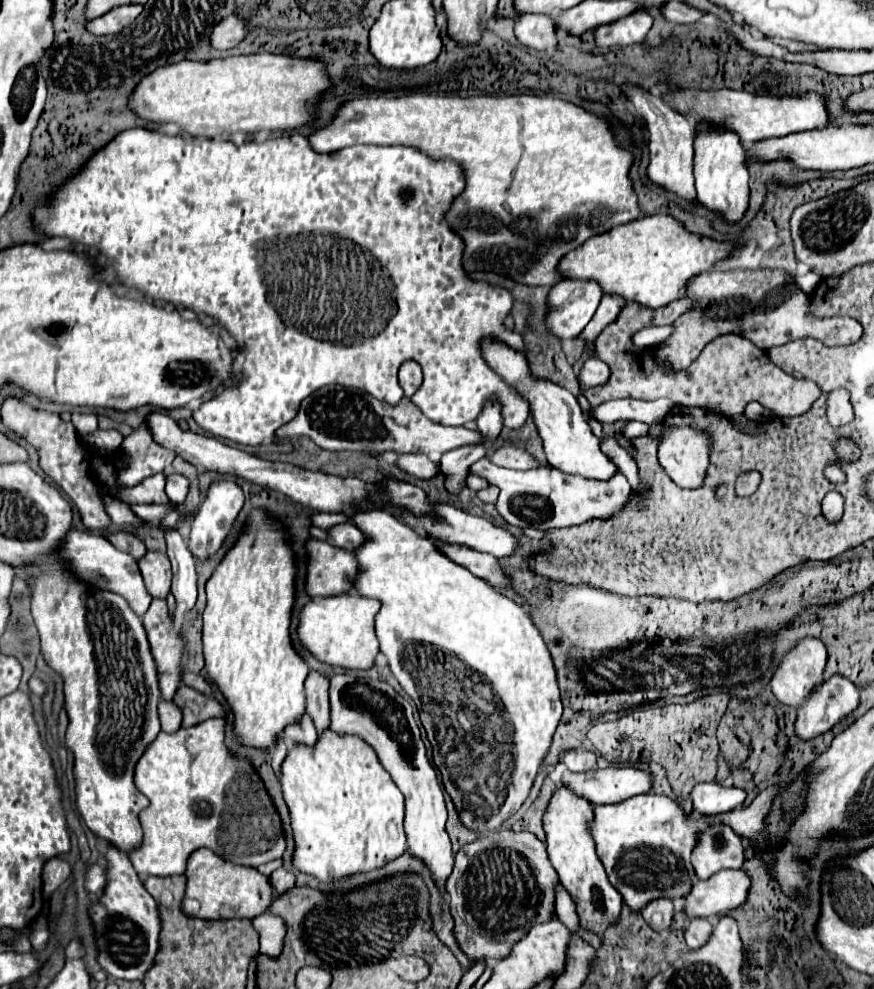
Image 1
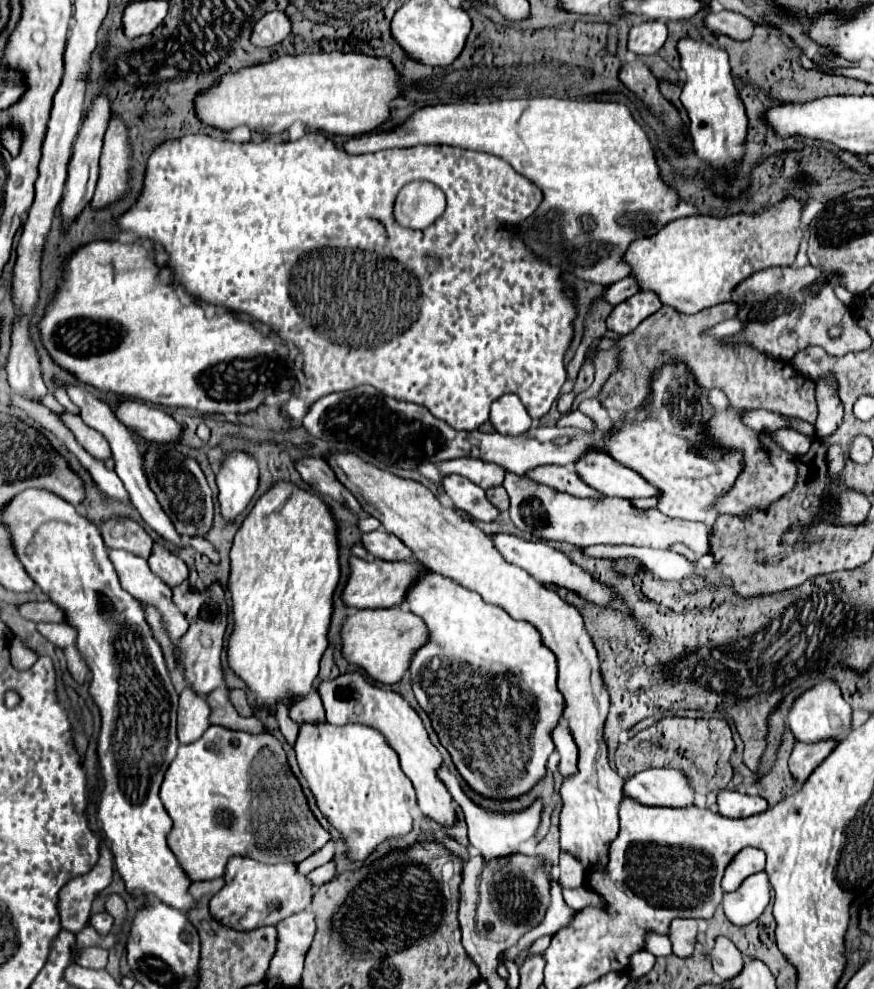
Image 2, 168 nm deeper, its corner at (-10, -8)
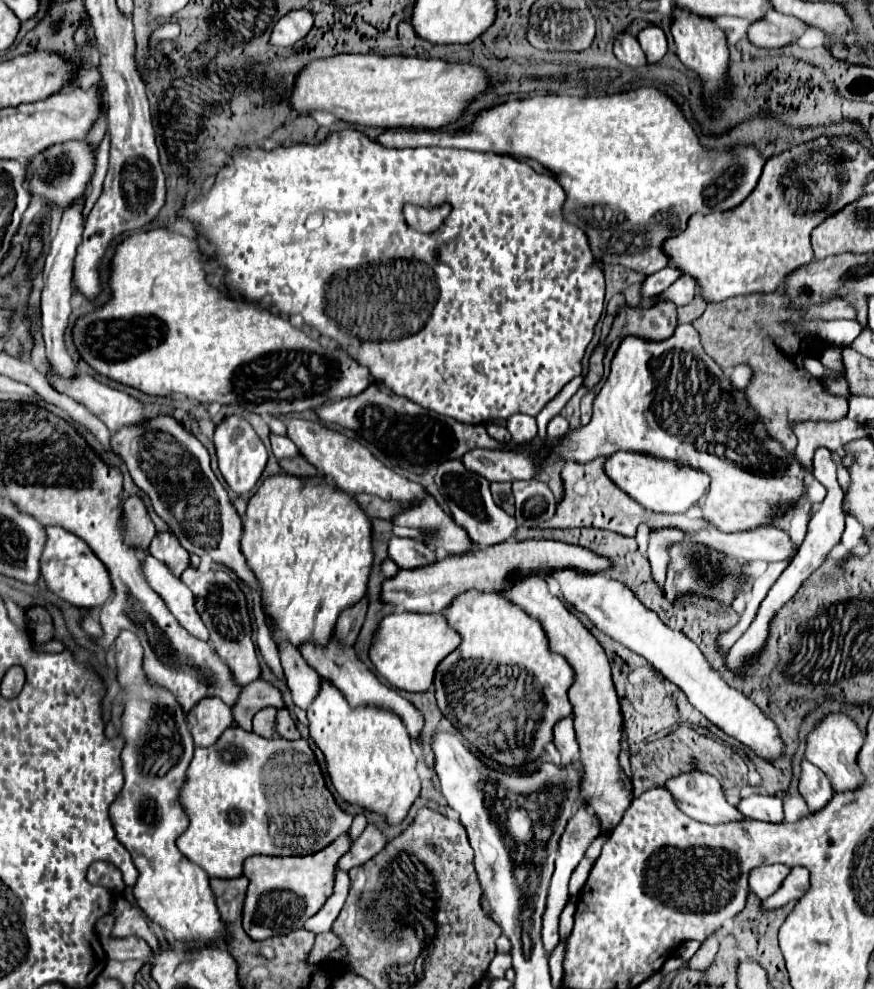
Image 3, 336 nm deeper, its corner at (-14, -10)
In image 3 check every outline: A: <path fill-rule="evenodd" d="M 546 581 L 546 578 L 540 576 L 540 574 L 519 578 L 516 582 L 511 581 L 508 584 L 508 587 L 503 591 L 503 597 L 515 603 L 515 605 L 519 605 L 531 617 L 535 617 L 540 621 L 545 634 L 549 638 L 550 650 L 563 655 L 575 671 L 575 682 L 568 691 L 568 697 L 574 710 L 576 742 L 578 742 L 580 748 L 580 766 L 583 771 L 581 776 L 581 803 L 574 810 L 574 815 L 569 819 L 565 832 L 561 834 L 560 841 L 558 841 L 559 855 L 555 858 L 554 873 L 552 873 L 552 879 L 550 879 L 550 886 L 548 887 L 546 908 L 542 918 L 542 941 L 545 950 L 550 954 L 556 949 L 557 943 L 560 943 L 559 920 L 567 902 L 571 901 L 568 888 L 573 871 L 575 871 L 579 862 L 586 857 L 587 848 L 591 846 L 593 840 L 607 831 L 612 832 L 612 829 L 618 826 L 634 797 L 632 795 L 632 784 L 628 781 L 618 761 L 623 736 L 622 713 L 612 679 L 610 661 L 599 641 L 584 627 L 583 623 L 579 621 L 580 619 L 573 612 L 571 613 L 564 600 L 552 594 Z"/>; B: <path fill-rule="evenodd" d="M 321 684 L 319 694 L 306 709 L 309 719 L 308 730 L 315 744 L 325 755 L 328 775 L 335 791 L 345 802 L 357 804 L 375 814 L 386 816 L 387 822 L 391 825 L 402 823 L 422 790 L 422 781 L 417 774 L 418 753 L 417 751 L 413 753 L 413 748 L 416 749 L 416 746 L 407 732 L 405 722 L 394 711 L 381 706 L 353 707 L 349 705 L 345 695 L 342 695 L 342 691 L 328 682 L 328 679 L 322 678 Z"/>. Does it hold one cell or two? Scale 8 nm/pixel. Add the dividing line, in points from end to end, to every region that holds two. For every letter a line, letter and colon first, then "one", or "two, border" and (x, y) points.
A: two, border (581, 803), (583, 802), (591, 811), (599, 824), (600, 833)
B: one

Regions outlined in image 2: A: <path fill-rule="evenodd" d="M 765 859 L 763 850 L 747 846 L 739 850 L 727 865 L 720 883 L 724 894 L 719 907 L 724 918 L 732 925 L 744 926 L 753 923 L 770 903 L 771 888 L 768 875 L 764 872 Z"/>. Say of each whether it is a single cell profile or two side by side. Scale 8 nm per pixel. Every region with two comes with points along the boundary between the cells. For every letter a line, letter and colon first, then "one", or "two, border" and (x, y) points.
A: two, border (763, 871), (754, 872), (736, 889), (724, 892)

